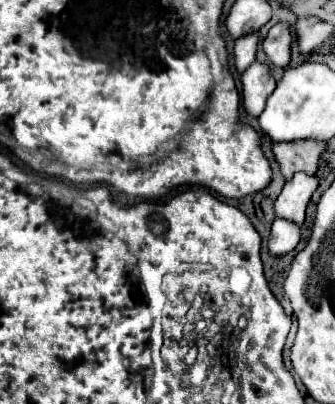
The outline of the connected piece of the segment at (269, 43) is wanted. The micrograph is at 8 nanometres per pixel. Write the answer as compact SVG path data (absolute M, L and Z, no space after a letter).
M275 24L265 40L263 40L263 52L267 56L267 62L273 66L289 66L289 46L291 46L291 32L287 24Z

